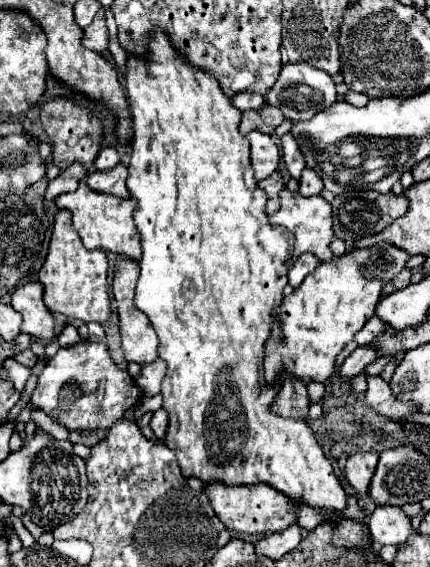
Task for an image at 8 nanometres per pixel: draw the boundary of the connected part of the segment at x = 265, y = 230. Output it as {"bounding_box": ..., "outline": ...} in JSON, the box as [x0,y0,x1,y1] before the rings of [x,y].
{"bounding_box":[124,28,346,512],"outline":[[[152,28],[150,30],[150,40],[146,44],[146,56],[136,56],[128,52],[126,60],[126,76],[124,76],[124,88],[128,94],[132,118],[134,118],[134,144],[132,144],[132,158],[130,158],[130,176],[128,176],[128,190],[130,194],[138,200],[136,210],[134,210],[134,222],[136,228],[142,236],[142,262],[140,262],[140,278],[136,286],[136,298],[134,306],[142,312],[148,314],[158,338],[158,356],[166,362],[168,374],[162,382],[162,396],[164,396],[164,410],[168,412],[168,430],[166,430],[166,446],[176,454],[176,460],[182,468],[184,478],[200,478],[204,484],[214,484],[222,482],[226,486],[238,486],[238,484],[270,484],[272,488],[288,494],[300,504],[310,504],[310,506],[320,506],[330,512],[342,510],[346,506],[346,494],[344,488],[340,486],[340,480],[336,478],[330,460],[324,456],[320,444],[314,438],[314,432],[310,430],[308,422],[302,418],[282,418],[276,416],[270,410],[270,404],[278,396],[278,390],[282,386],[282,376],[278,376],[272,384],[264,380],[264,350],[266,342],[272,334],[272,326],[276,318],[272,312],[282,304],[282,290],[288,284],[288,268],[286,262],[292,256],[292,244],[294,236],[288,230],[278,230],[268,222],[268,216],[264,212],[266,206],[266,192],[256,186],[254,180],[254,170],[250,166],[250,142],[246,136],[240,134],[238,124],[240,124],[240,110],[232,106],[230,98],[222,94],[222,88],[218,86],[218,80],[210,76],[208,70],[190,66],[186,58],[176,54],[174,44],[170,42],[168,34],[162,32],[162,28]]]}

